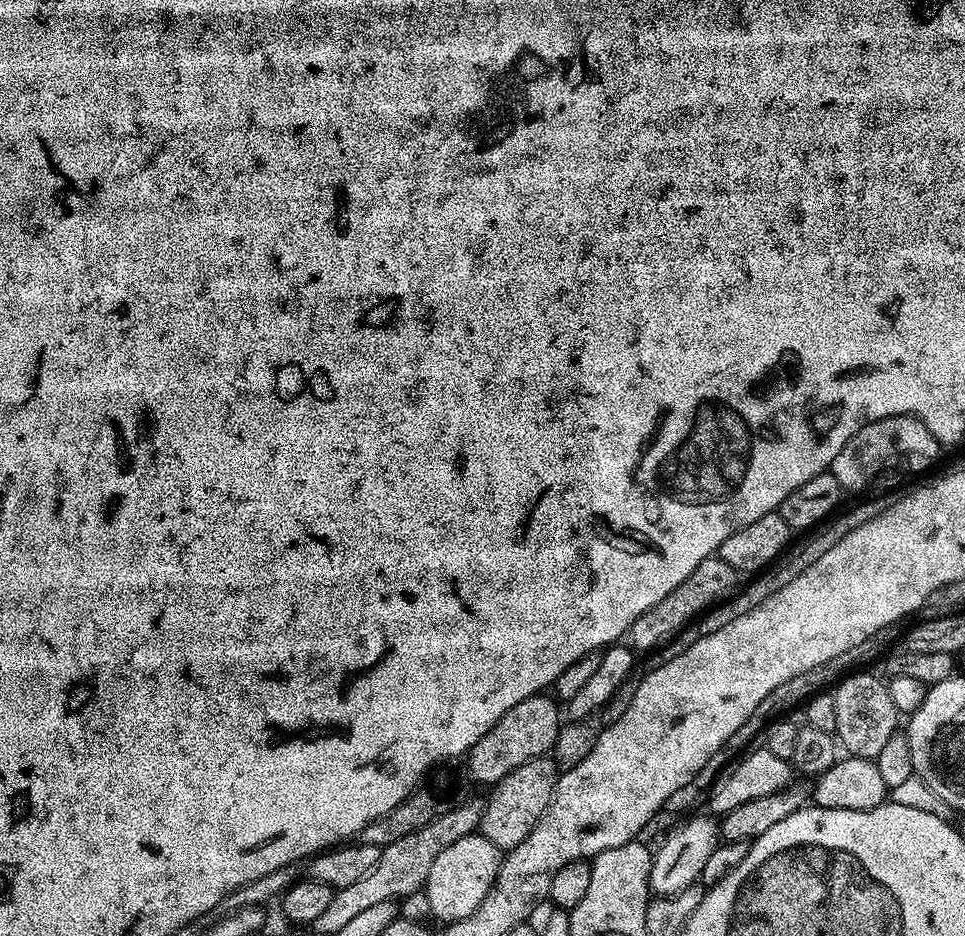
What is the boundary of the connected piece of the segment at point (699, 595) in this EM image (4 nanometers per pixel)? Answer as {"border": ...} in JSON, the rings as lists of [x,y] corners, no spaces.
{"border":[[[720,555],[706,558],[698,566],[698,570],[694,570],[694,574],[690,574],[690,578],[686,578],[686,582],[682,582],[682,586],[670,590],[670,594],[666,594],[666,598],[662,598],[662,602],[650,606],[650,610],[646,610],[646,614],[637,618],[634,626],[630,626],[626,637],[627,643],[637,653],[648,652],[651,648],[666,643],[671,636],[678,635],[692,619],[691,624],[701,614],[708,612],[717,602],[731,597],[738,588],[736,580],[738,580],[738,574],[734,570],[734,566],[726,566],[726,562],[722,562]]]}

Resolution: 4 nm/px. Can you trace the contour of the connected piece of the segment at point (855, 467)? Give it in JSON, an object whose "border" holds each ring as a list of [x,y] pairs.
{"border":[[[911,414],[891,416],[859,428],[846,446],[838,450],[838,458],[834,458],[830,471],[845,493],[860,492],[895,456],[908,456],[912,464],[932,464],[939,458],[940,452],[942,446],[919,418]]]}

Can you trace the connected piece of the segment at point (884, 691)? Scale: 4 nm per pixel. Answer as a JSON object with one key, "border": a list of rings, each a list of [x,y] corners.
{"border":[[[860,670],[851,673],[835,687],[835,735],[845,753],[864,759],[875,759],[896,734],[900,713],[891,701],[887,683],[867,672]]]}

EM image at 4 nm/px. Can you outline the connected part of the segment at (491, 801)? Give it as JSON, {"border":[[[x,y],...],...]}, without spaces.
{"border":[[[539,756],[537,760],[518,766],[506,778],[491,785],[488,800],[483,801],[484,812],[480,816],[479,835],[486,837],[495,848],[510,850],[522,842],[534,830],[544,811],[550,806],[552,792],[556,788],[558,771],[552,758]]]}

